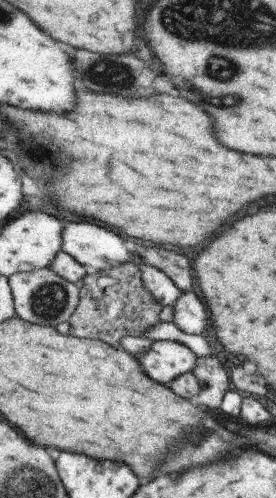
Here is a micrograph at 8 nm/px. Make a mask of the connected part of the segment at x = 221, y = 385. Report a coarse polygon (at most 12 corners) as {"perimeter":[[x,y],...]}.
{"perimeter":[[197,356],[193,374],[201,384],[196,402],[221,408],[231,388],[228,370],[217,356]]}

